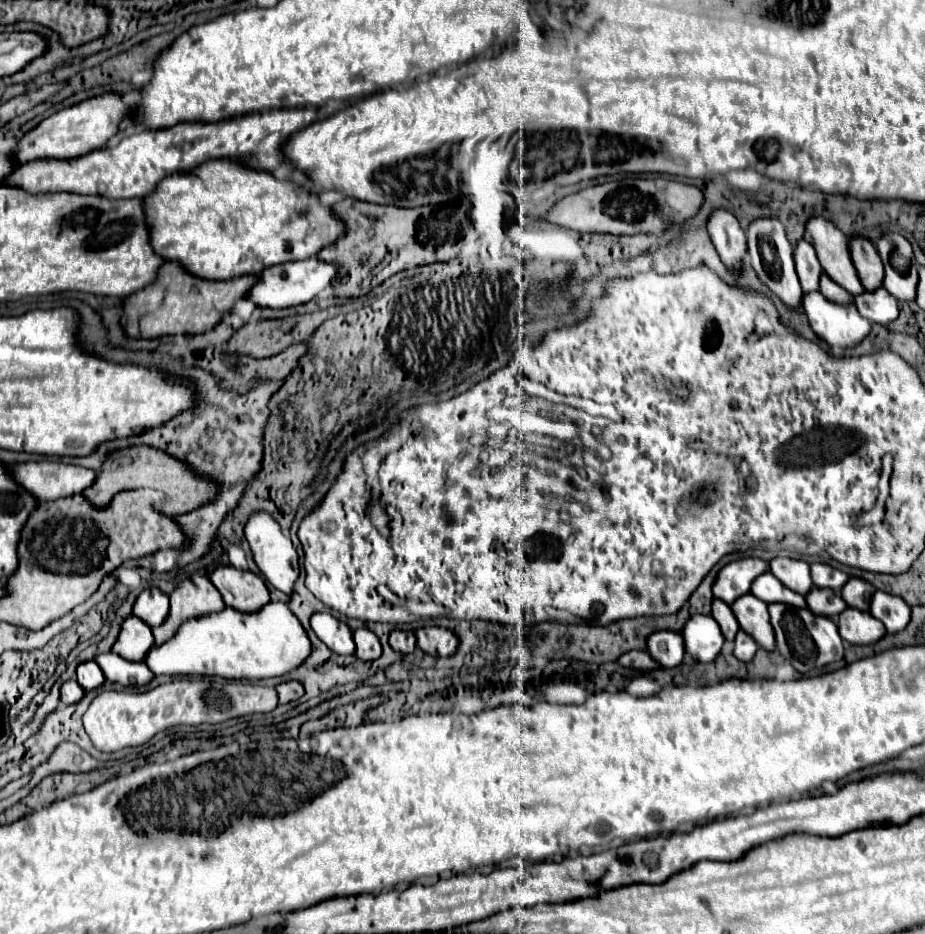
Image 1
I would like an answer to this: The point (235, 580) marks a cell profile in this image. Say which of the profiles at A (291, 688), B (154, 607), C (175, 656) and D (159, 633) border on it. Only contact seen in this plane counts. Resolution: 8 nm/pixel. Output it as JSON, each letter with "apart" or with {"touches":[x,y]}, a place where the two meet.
{"A":"apart","B":"apart","C":{"touches":[247,612]},"D":{"touches":[217,589]}}

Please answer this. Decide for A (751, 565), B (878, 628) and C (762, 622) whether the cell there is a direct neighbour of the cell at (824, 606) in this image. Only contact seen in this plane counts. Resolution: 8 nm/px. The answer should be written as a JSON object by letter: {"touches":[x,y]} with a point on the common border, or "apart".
{"A":"apart","B":{"touches":[841,612]},"C":"apart"}

